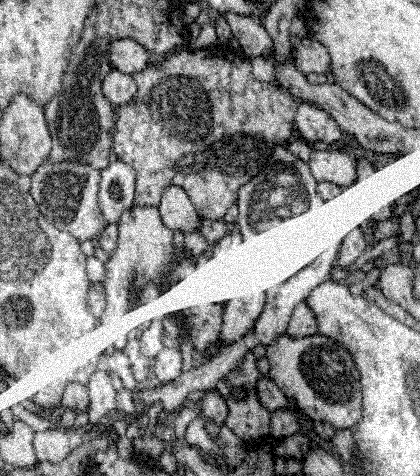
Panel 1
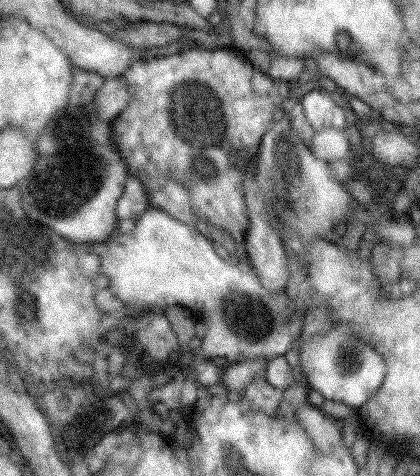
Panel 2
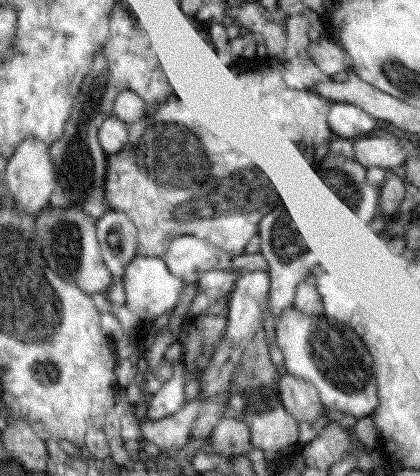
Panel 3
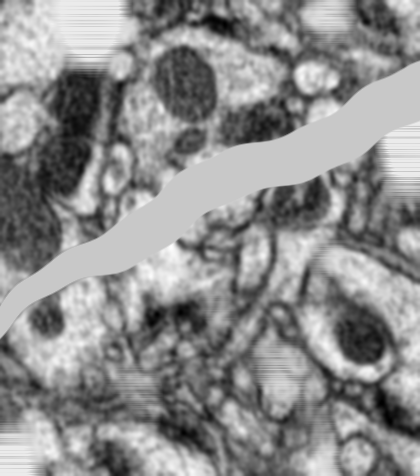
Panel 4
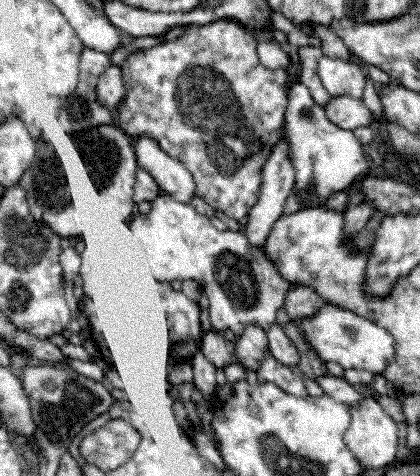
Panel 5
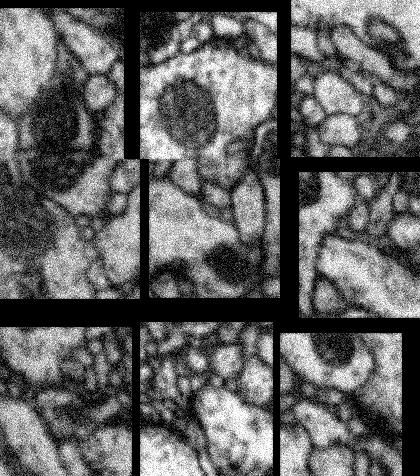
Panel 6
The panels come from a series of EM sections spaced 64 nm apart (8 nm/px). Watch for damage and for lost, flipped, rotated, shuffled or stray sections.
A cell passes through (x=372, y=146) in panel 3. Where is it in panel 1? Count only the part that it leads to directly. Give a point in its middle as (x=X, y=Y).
(x=327, y=168)

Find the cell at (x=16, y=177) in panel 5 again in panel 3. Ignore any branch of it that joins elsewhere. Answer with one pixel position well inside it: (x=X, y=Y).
(x=32, y=177)

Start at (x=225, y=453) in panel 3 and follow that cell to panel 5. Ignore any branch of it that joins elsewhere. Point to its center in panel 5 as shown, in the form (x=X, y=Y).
(x=248, y=352)

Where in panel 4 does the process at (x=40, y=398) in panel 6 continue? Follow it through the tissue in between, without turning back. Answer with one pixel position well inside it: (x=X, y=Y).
(x=71, y=408)

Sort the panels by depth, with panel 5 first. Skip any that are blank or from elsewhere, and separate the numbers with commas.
5, 2, 6, 4, 1, 3

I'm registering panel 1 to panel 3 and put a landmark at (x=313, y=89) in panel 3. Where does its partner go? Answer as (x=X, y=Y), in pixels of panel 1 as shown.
(x=284, y=85)

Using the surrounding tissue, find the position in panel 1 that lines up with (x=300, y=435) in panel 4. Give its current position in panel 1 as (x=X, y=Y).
(x=265, y=459)

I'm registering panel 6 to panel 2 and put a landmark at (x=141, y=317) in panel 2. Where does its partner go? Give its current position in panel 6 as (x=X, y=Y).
(x=119, y=289)

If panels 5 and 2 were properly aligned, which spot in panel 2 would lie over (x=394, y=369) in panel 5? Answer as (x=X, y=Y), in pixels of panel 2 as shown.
(x=371, y=404)

